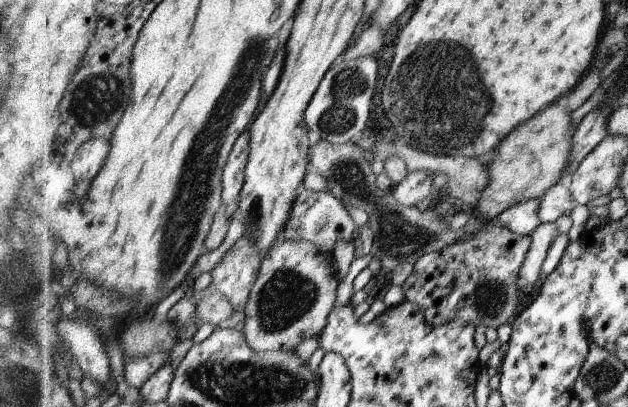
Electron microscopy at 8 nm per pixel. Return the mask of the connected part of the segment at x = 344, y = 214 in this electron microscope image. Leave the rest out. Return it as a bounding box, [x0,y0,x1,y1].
[285,190,356,252]

